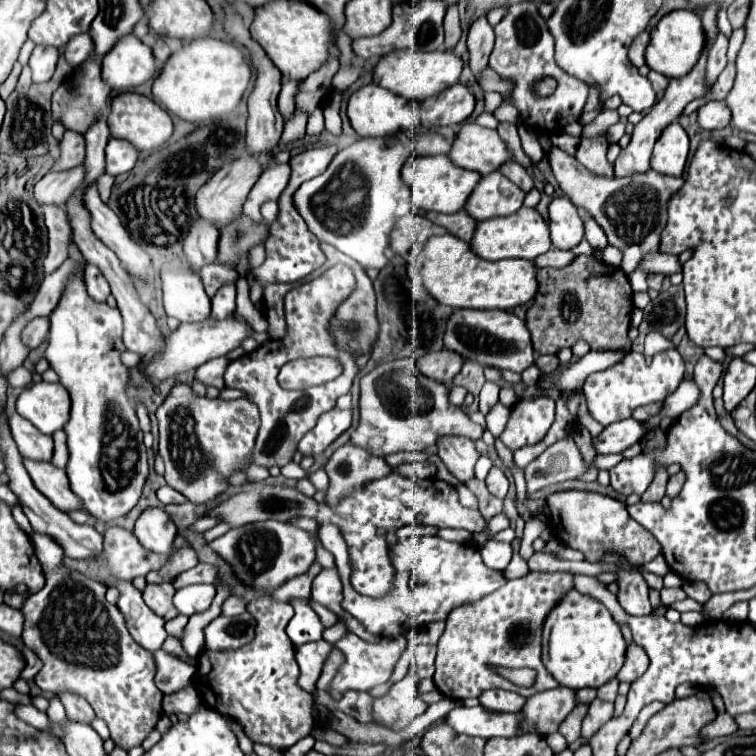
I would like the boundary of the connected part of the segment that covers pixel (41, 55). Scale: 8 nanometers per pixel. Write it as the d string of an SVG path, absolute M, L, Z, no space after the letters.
M35 46L31 58L29 58L29 68L31 68L31 76L33 82L49 82L55 66L59 60L59 50L51 48L51 46Z

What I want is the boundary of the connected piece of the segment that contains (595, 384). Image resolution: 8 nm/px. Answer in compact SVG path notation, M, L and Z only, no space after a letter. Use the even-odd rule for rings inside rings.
M675 348L655 354L651 358L649 366L643 364L641 354L631 352L627 356L627 360L615 364L613 368L591 374L585 382L585 386L583 386L583 392L587 396L591 416L599 424L609 426L613 422L629 418L633 408L637 408L637 406L645 406L645 404L651 404L651 402L665 400L665 396L671 394L679 386L683 374L685 374L685 362L683 362L681 354Z

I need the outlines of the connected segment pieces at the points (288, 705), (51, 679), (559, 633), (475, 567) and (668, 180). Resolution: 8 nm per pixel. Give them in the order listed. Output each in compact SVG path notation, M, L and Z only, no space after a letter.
M263 594L255 602L249 602L247 610L257 620L255 638L237 650L201 652L193 686L207 706L239 722L253 742L287 750L313 732L313 698L297 684L299 666L295 662L293 642L285 634L285 626L293 618L293 606L271 602L269 594Z
M35 530L29 536L33 542L33 548L35 548L35 556L41 562L45 578L47 578L47 584L43 586L43 590L29 596L25 600L25 604L21 606L21 612L25 616L21 640L43 662L43 668L35 676L35 684L41 690L47 690L53 694L69 690L69 692L83 696L93 706L97 718L105 720L105 724L111 732L111 738L117 746L121 746L125 750L139 746L145 740L145 736L151 732L151 728L155 728L157 720L163 714L163 710L161 710L163 692L153 682L155 664L153 664L151 652L147 652L143 646L135 644L135 640L127 632L127 626L125 626L125 620L123 620L123 614L119 612L119 608L105 600L107 588L103 584L83 576L81 572L75 572L73 568L63 568L63 560L67 558L67 554L63 552L63 548L59 548L59 544L55 544L51 540L51 536L39 534Z
M575 588L567 592L561 602L549 612L545 620L543 640L543 644L547 644L547 652L543 652L545 668L561 686L573 690L599 688L607 684L623 668L627 654L627 642L623 640L619 624L611 620L609 610L595 598L579 594Z
M321 526L319 528L319 540L323 542L323 546L335 556L335 564L337 564L337 572L343 584L343 600L341 600L341 608L345 612L349 612L353 618L357 618L363 628L367 632L371 632L373 636L395 638L401 634L401 626L405 622L411 624L429 624L429 622L441 622L447 620L447 616L451 614L453 608L457 606L467 606L467 604L475 604L477 600L481 600L483 596L489 596L491 592L495 592L497 588L501 588L507 578L503 576L503 572L499 570L491 570L483 564L479 550L473 544L457 544L457 542L447 542L439 536L411 536L407 540L399 540L393 544L393 566L397 570L395 574L395 586L393 592L385 598L369 598L369 596L361 596L353 590L351 582L349 582L349 552L347 552L347 544L343 540L343 536L339 534L339 528L335 526Z
M551 144L547 152L547 160L553 168L553 174L561 186L561 190L569 196L569 200L583 208L595 222L603 228L609 238L609 244L623 252L621 270L631 274L639 260L647 256L647 252L659 252L659 232L663 232L667 224L667 200L683 186L683 178L663 176L655 170L645 174L633 174L627 178L601 178L587 172L575 156Z

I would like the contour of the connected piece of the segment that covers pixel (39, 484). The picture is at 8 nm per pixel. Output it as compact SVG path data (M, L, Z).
M23 460L35 488L43 492L59 510L69 512L81 508L77 496L69 490L69 480L65 470L53 466L51 462L37 462L37 460Z

